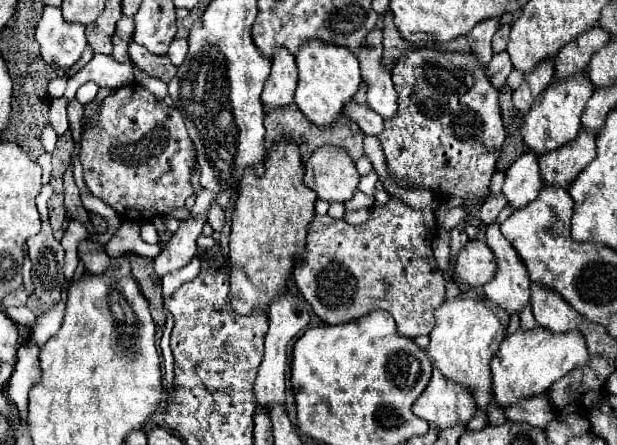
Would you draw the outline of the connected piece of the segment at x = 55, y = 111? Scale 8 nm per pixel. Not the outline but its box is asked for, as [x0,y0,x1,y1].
[48,97,68,135]

